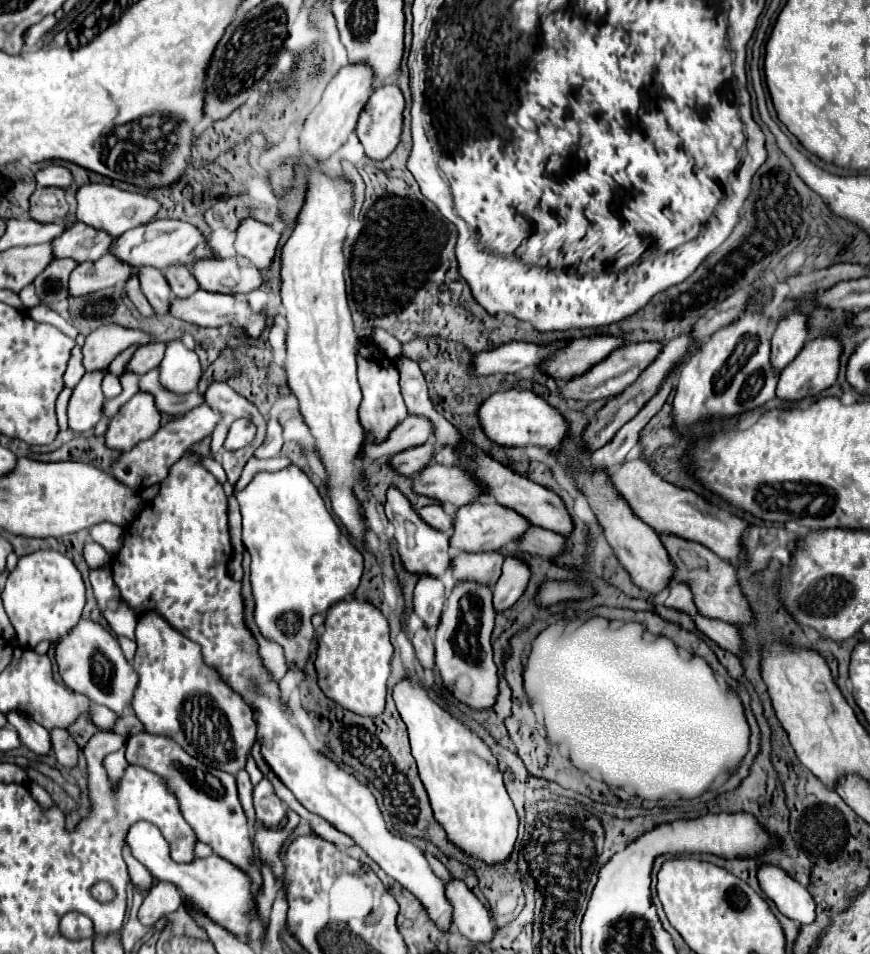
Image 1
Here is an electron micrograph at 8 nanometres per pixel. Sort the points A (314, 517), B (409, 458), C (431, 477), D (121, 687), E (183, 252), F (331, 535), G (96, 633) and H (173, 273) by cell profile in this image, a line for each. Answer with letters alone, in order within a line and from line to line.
A F
B
C
D G
E
H

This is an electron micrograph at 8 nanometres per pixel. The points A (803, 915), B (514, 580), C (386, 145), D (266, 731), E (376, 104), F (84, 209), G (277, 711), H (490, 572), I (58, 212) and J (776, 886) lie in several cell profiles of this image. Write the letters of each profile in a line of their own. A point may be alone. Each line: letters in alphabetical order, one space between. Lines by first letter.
A J
B
C E
D G
F
H
I

